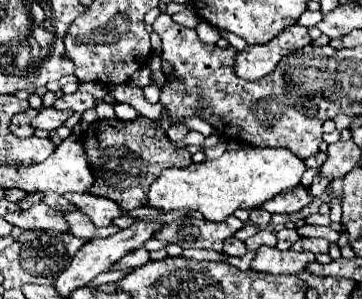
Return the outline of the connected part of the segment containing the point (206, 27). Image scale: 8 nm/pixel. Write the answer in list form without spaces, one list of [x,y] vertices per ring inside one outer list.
[[[199,22],[199,24],[197,24],[197,28],[195,28],[195,32],[197,32],[197,36],[199,36],[199,40],[201,40],[201,42],[211,44],[211,46],[215,46],[215,44],[217,44],[217,40],[221,38],[221,36],[219,36],[219,30],[217,30],[217,28],[213,28],[213,26],[211,26],[211,24],[207,24],[207,22]]]

